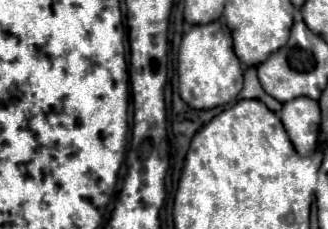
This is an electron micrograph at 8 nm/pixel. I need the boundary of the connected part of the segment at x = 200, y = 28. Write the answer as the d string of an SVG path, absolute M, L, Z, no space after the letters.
M219 21L193 25L183 35L177 59L177 73L181 99L193 109L213 109L233 101L243 87L243 69L233 51L231 33L225 29L225 25L221 25Z

